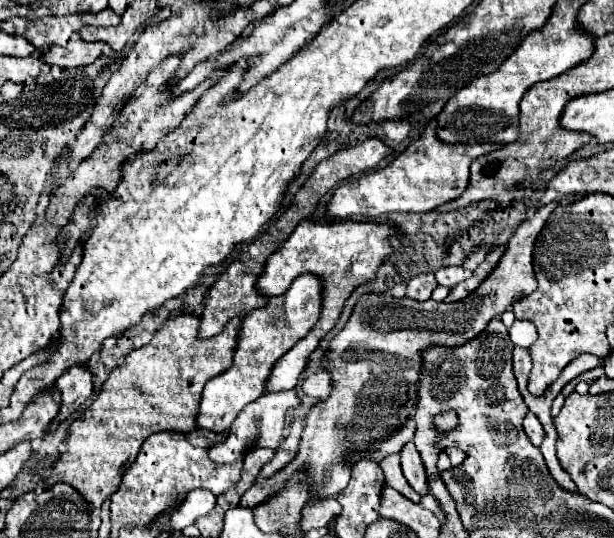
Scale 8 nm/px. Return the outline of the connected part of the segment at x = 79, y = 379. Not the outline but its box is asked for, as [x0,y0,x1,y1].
[51,369,93,429]

